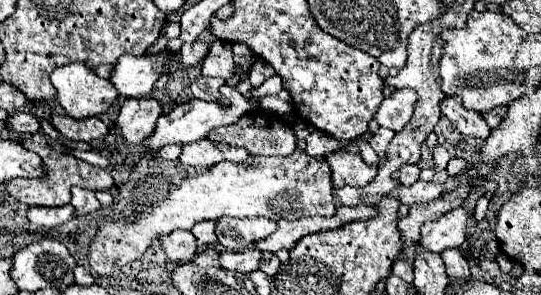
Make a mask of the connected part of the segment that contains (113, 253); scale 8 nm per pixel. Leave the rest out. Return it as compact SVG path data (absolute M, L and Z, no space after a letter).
M295 149L287 157L249 155L243 163L221 161L201 175L185 177L177 189L169 191L163 201L149 205L147 211L119 221L101 223L89 245L89 264L97 274L111 274L127 263L141 259L155 237L167 235L175 229L191 229L201 221L217 221L221 217L265 217L271 221L293 221L313 215L335 215L331 171L327 161L317 161L301 149Z

